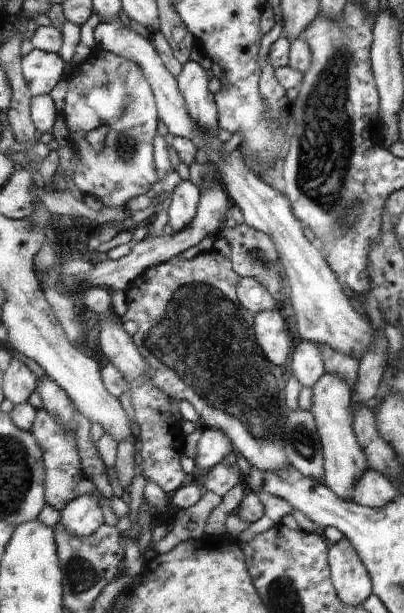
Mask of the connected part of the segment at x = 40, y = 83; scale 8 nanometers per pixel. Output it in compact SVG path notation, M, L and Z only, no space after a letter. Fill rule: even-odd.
M34 49L25 55L21 68L32 96L49 94L63 78L65 63L59 53L49 53L41 49Z

